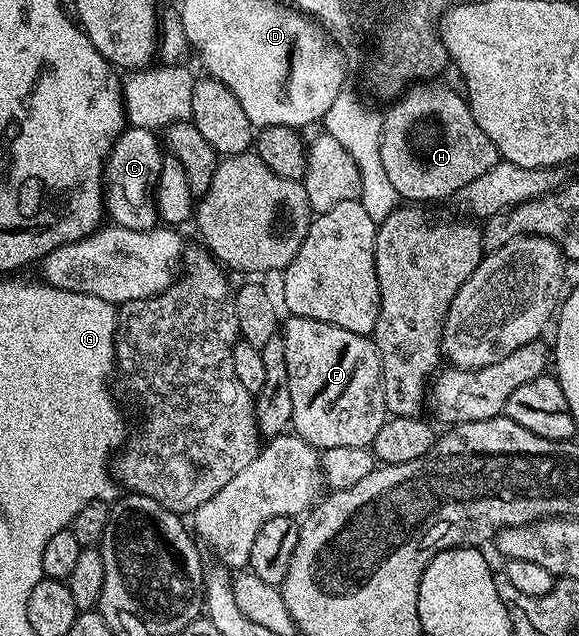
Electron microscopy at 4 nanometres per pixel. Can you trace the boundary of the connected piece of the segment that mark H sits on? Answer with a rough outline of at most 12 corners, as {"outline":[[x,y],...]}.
{"outline":[[404,90],[381,164],[400,199],[458,195],[501,161],[462,93]]}

